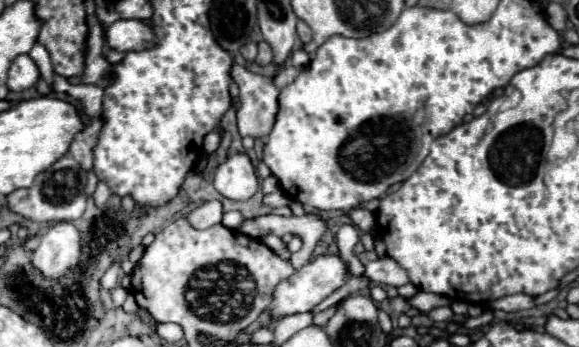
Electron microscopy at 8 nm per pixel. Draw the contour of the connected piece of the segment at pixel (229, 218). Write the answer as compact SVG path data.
M229 211L223 214L222 224L229 229L238 229L245 217L239 211Z

